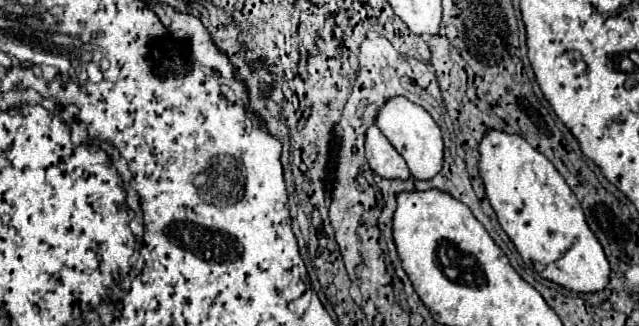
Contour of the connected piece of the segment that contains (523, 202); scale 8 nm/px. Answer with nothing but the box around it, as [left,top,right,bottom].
[480,130,610,294]

